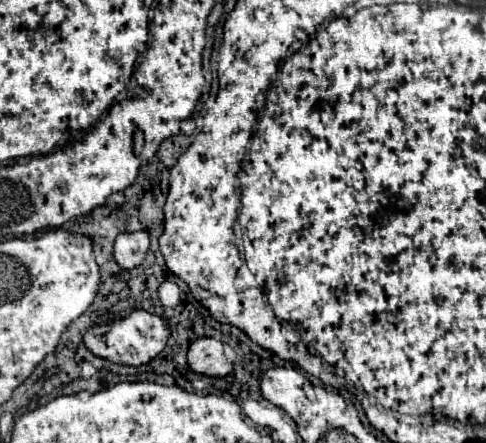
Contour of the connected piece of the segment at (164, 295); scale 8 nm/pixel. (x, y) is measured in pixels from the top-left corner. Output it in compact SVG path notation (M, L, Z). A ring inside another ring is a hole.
M176 283L160 285L158 293L160 293L160 301L162 301L164 307L176 307L178 301L180 301L180 289L178 289Z

